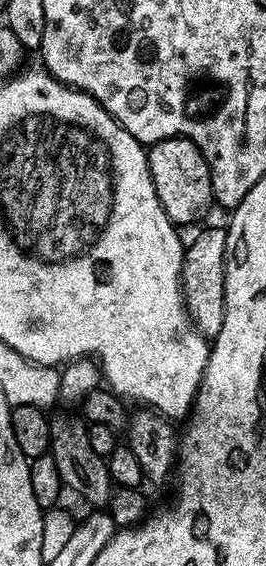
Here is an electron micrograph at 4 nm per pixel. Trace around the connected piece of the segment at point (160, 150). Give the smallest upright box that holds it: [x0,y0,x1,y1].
[148,139,214,225]

